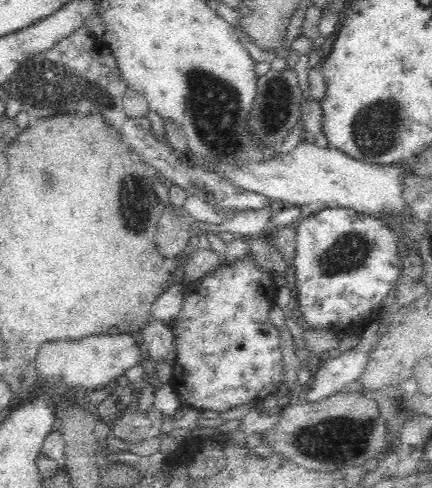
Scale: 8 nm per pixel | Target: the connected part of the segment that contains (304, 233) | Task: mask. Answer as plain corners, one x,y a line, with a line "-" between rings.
330,206
320,210
317,214
310,215
307,218
301,218
296,236
295,257
292,259
294,276
296,277
295,285
296,300
298,300
298,319
301,319
308,329
328,330
334,333
343,333
344,335
362,334
364,328
368,326
368,323
376,320
380,312
382,300
397,287
397,282
401,274
401,260
398,256
400,250
402,250
401,242
392,226
389,226
387,222
380,217
353,208

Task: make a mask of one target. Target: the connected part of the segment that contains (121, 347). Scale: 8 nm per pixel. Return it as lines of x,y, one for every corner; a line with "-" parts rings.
98,335
76,342
58,340
56,343
44,344
36,364
39,371
50,380
62,379
66,383
87,387
91,391
102,389
116,378
124,376
145,357
143,346
140,346
131,335

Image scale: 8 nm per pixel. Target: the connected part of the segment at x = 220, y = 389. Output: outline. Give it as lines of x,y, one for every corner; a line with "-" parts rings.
246,257
244,260
240,260
240,264
223,265
221,270
218,270
215,274
208,276
202,282
196,282
196,284
188,284
188,294
186,294
186,304
182,308
182,312
178,314
178,318
171,323
172,330
174,330
175,341
178,341
178,358
176,358
173,364
173,376
169,383
177,396
186,406
193,407
198,410
216,410
216,412
224,412
236,406
242,406
242,404
255,403
259,399
265,399
266,396
274,394
278,387
281,385
282,376
284,374
283,367
283,352
281,351
280,333
279,328
276,327
270,319
268,319
268,310
275,304
275,300
278,294
278,283
274,281
274,276
260,273
254,269
251,263
251,258

